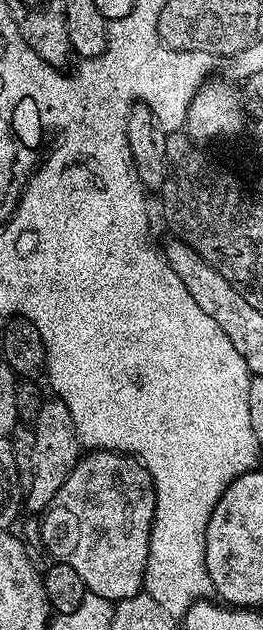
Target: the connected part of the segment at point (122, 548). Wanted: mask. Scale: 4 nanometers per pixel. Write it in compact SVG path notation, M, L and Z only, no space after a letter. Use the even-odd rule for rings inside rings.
M93 450L80 457L65 484L57 488L57 496L53 496L47 509L42 511L39 534L54 561L69 564L69 568L85 580L90 593L108 598L114 604L143 590L154 515L155 485L142 462L113 450Z

